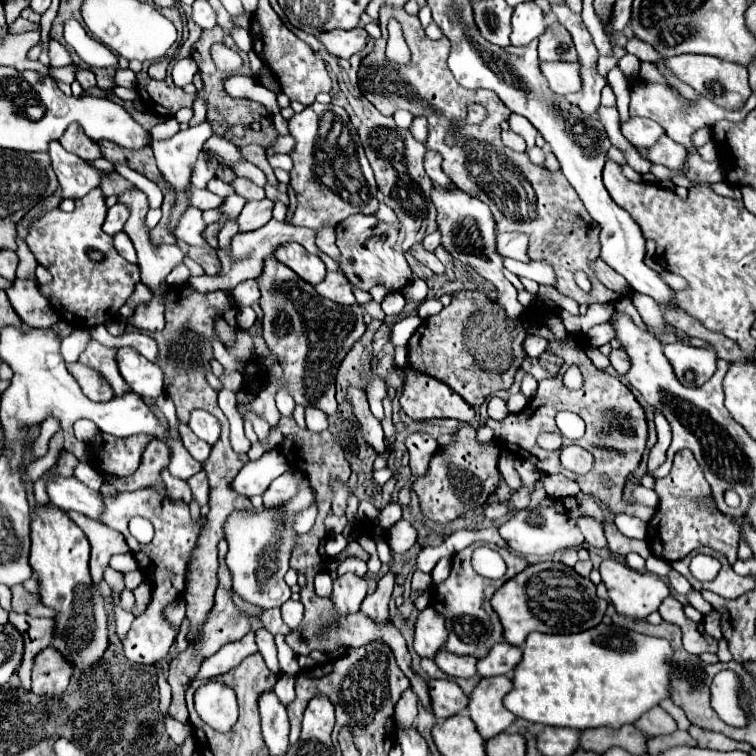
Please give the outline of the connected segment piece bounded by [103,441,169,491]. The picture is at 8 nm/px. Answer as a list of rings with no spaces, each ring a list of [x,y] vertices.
[[[149,441],[143,449],[143,459],[139,469],[129,477],[115,477],[115,475],[103,475],[105,483],[111,485],[117,491],[137,491],[141,487],[149,485],[163,485],[161,481],[161,469],[169,465],[169,451],[165,443]]]

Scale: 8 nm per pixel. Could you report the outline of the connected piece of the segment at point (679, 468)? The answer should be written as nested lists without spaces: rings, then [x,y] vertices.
[[[681,449],[675,453],[671,473],[663,479],[655,479],[655,493],[659,495],[659,505],[653,519],[649,521],[649,529],[645,537],[655,557],[673,563],[687,557],[697,547],[707,545],[707,547],[723,551],[727,555],[729,565],[737,561],[737,545],[739,545],[737,527],[733,519],[701,503],[711,497],[711,487],[705,481],[705,475],[691,451]]]

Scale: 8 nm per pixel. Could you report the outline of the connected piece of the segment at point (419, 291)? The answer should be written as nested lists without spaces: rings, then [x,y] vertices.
[[[417,278],[415,281],[413,281],[413,283],[411,283],[411,289],[405,293],[405,297],[407,297],[407,299],[413,299],[413,302],[419,306],[426,300],[427,293],[428,286],[425,285],[425,280]]]

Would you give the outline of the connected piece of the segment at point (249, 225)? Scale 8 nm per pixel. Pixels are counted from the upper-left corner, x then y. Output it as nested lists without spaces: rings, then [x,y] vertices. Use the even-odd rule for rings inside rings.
[[[261,199],[261,201],[247,201],[241,215],[237,217],[239,223],[239,231],[255,231],[259,227],[263,227],[269,219],[271,219],[271,209],[273,203],[271,199]]]

